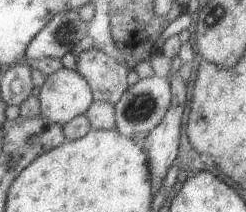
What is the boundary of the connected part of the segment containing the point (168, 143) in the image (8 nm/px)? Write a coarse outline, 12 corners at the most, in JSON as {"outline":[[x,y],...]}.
{"outline":[[177,72],[172,106],[142,144],[154,195],[182,157],[180,135],[188,83]]}

